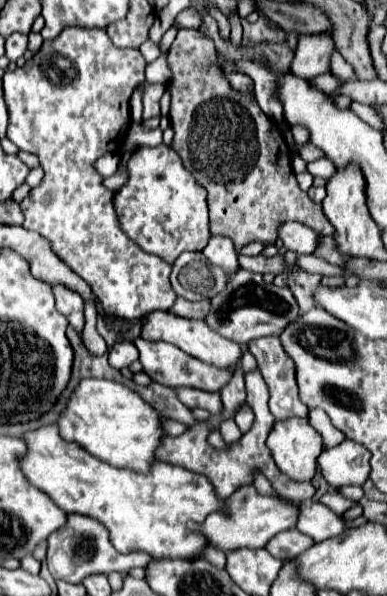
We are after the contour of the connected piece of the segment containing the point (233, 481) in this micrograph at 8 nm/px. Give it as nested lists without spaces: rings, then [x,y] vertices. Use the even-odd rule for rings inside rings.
[[[250,370],[244,374],[244,380],[246,380],[246,392],[248,392],[248,398],[246,398],[246,404],[252,408],[254,412],[254,424],[252,428],[242,436],[242,440],[238,444],[232,444],[228,452],[222,452],[222,450],[216,450],[208,444],[208,424],[206,422],[198,422],[194,424],[190,430],[186,430],[184,434],[180,436],[168,436],[160,450],[158,450],[158,458],[162,458],[164,462],[170,462],[170,464],[178,464],[190,472],[200,472],[200,474],[206,474],[210,478],[210,482],[214,484],[214,490],[220,498],[228,498],[236,488],[244,486],[244,484],[250,484],[252,482],[252,470],[258,468],[266,474],[266,478],[270,480],[272,488],[284,498],[284,500],[292,500],[292,502],[306,502],[314,496],[314,486],[310,482],[310,486],[302,486],[302,482],[296,482],[292,478],[288,478],[286,474],[282,474],[278,470],[278,466],[274,464],[272,460],[272,454],[266,446],[266,438],[268,438],[268,432],[272,428],[272,412],[268,410],[268,388],[264,386],[264,378],[260,378],[260,370]],[[250,378],[258,378],[258,382],[248,382]]]

